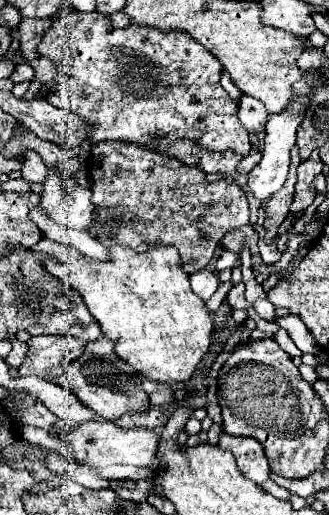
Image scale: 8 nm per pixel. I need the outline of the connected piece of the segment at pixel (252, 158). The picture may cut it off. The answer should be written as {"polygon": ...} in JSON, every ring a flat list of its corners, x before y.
{"polygon":[[253,149,245,159,241,159,241,163,239,163,239,171,241,171,241,175,247,175,247,173,251,173,251,169,257,165,261,161,261,153,259,153,259,149]]}

